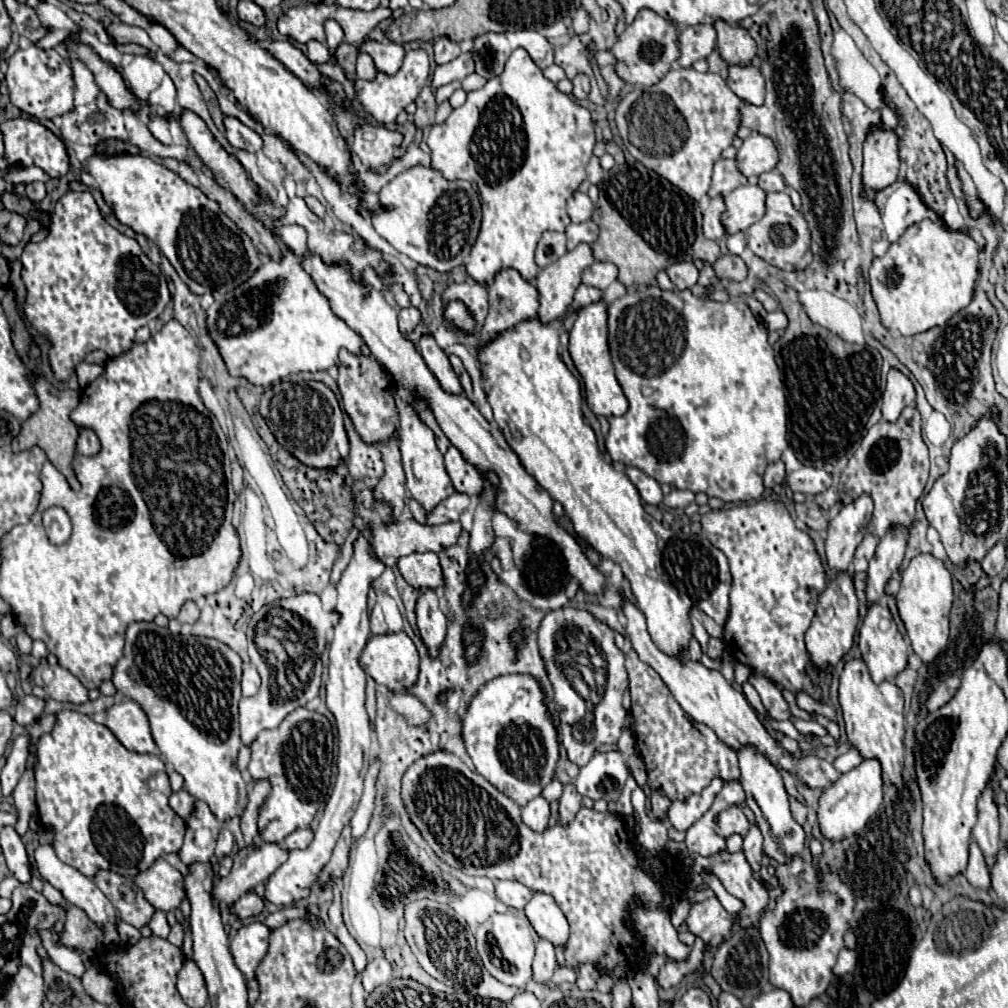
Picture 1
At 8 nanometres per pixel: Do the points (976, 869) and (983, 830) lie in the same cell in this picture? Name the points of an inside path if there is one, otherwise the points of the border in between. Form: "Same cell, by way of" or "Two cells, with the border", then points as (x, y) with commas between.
Two cells, with the border (972, 839), (975, 839), (977, 841), (978, 847), (980, 848), (980, 851), (984, 854), (986, 863), (989, 866)

